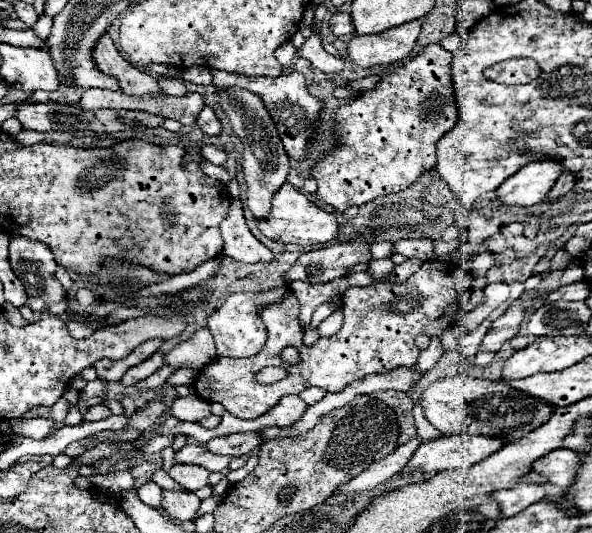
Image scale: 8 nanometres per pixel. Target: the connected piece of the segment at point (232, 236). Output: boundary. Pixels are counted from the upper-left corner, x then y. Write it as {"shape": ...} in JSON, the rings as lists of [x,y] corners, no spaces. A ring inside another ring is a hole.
{"shape":[[[234,199],[230,205],[230,211],[226,219],[220,223],[223,239],[223,254],[237,261],[274,261],[274,255],[270,249],[266,249],[248,229],[242,203],[240,199]]]}

